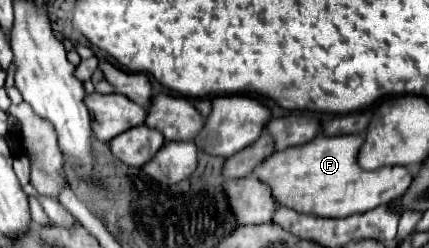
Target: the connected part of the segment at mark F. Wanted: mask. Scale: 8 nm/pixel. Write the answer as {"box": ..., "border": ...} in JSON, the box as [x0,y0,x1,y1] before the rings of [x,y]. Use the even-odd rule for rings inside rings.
{"box":[253,136,411,218],"border":[[[317,136],[303,146],[273,152],[273,156],[263,160],[253,174],[271,188],[279,206],[287,206],[295,212],[335,218],[367,212],[399,198],[405,188],[409,188],[411,172],[405,166],[383,166],[373,172],[363,170],[357,164],[361,144],[361,136]]]}

